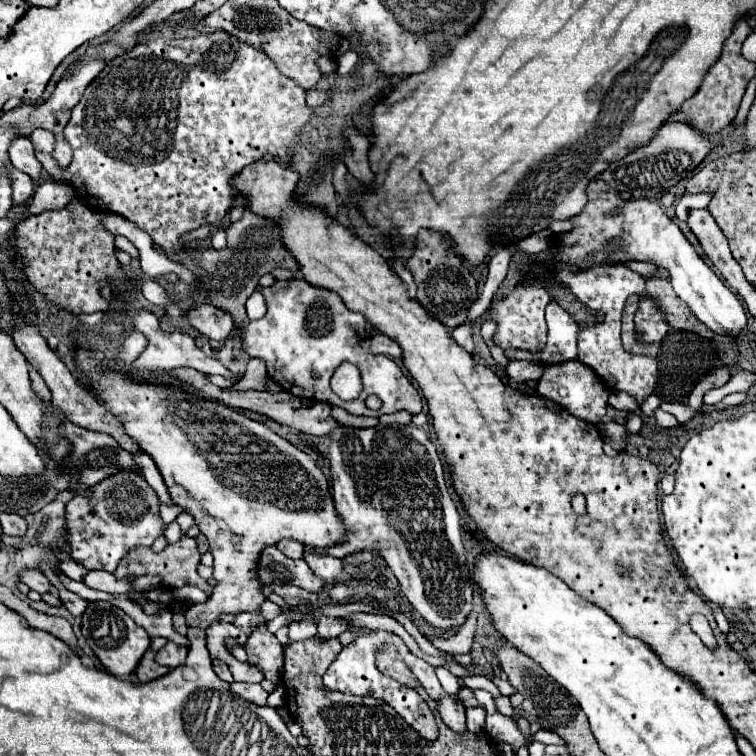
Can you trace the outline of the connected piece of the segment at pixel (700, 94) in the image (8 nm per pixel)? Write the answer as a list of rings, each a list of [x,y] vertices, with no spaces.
[[[745,17],[737,19],[735,21],[735,27],[731,31],[731,35],[725,39],[723,43],[723,51],[721,51],[721,57],[709,67],[709,71],[705,73],[703,81],[701,81],[701,89],[697,89],[697,93],[693,97],[689,97],[681,107],[679,107],[679,113],[685,115],[687,123],[699,131],[699,133],[705,133],[705,135],[717,135],[719,131],[723,131],[725,127],[731,125],[733,117],[737,115],[737,109],[741,105],[741,97],[745,93],[745,87],[747,83],[755,77],[755,63],[747,61],[743,55],[741,55],[741,45],[743,41],[751,35],[751,27],[747,25]]]

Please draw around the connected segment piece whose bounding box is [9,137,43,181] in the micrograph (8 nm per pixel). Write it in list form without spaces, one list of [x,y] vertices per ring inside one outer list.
[[[19,137],[13,141],[13,145],[9,147],[9,157],[11,157],[11,163],[19,169],[19,171],[25,171],[33,181],[39,181],[41,179],[41,163],[37,161],[35,153],[33,153],[33,145],[29,139],[25,137]]]

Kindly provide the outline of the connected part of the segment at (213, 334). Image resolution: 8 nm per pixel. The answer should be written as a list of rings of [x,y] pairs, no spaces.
[[[199,305],[189,311],[189,323],[209,339],[225,341],[233,331],[233,317],[213,305]]]

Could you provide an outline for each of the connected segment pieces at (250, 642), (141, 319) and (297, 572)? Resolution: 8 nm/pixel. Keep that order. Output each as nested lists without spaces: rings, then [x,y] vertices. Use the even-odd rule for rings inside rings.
[[[265,623],[257,625],[245,643],[247,663],[255,665],[263,671],[265,679],[271,683],[281,681],[281,667],[283,667],[283,647],[273,633],[267,631]]]
[[[131,309],[131,311],[127,311],[127,315],[131,317],[133,327],[139,329],[139,331],[145,331],[145,335],[147,335],[147,339],[149,339],[147,349],[133,361],[133,365],[131,365],[133,369],[149,369],[149,371],[163,369],[163,371],[169,371],[169,369],[175,369],[175,367],[193,367],[193,369],[197,369],[197,371],[201,371],[201,373],[207,373],[207,375],[223,375],[223,377],[227,377],[227,379],[233,379],[233,377],[235,377],[235,375],[233,375],[227,367],[223,367],[217,359],[207,357],[207,355],[197,347],[195,339],[191,339],[189,335],[179,333],[179,331],[175,331],[175,333],[171,333],[171,331],[161,331],[159,319],[157,319],[157,315],[155,315],[153,311],[149,311],[149,309]]]
[[[267,545],[261,551],[257,563],[257,577],[261,585],[291,583],[313,593],[319,593],[323,589],[323,581],[309,569],[309,565],[303,559],[289,559],[275,545]]]

